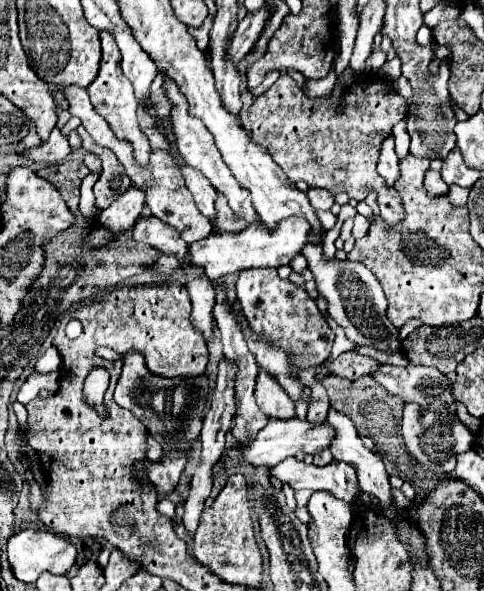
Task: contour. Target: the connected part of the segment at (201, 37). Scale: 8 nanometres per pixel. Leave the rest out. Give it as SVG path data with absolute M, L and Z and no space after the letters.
M207 16L205 22L199 28L189 28L189 34L195 38L195 42L197 42L197 46L201 50L207 50L207 46L209 46L209 30L211 30L211 26L213 26L213 16Z

